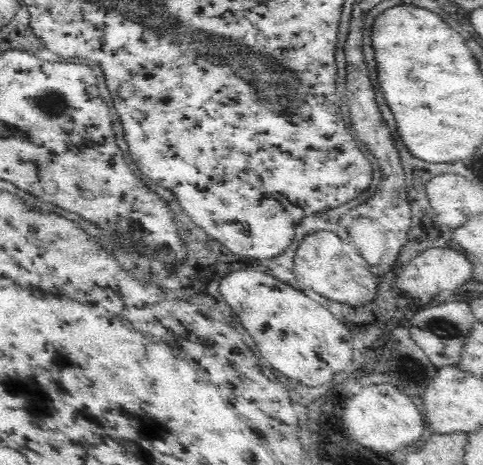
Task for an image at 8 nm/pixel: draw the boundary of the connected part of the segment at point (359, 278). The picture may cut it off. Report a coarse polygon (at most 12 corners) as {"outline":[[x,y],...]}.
{"outline":[[331,230],[308,234],[294,274],[352,306],[374,300],[376,275]]}

